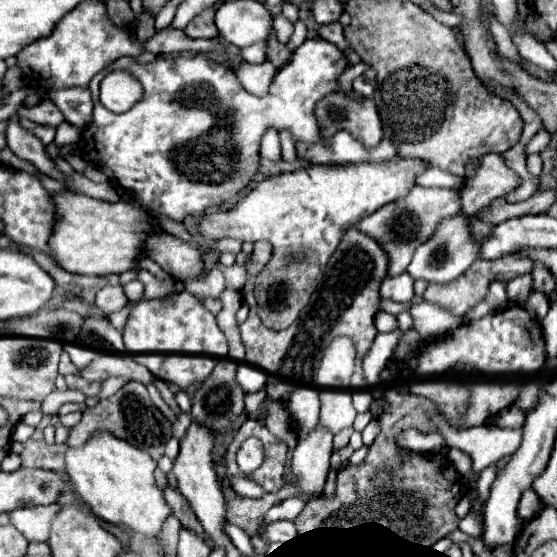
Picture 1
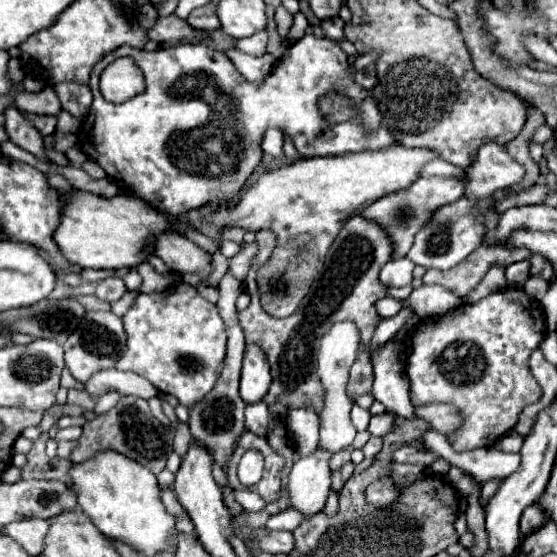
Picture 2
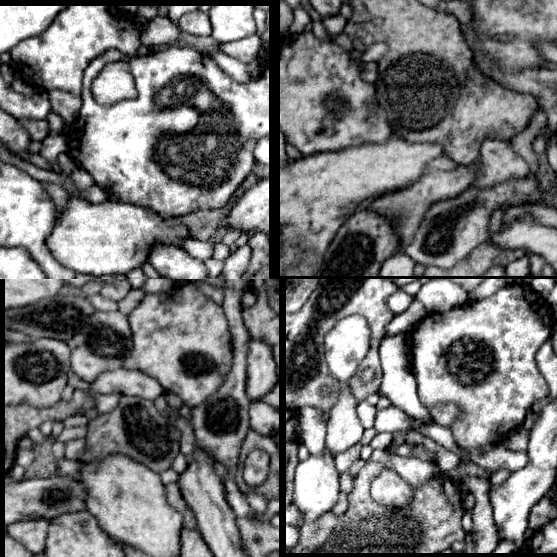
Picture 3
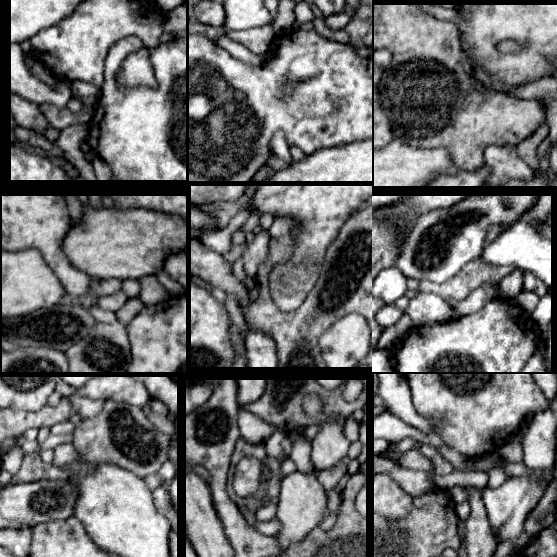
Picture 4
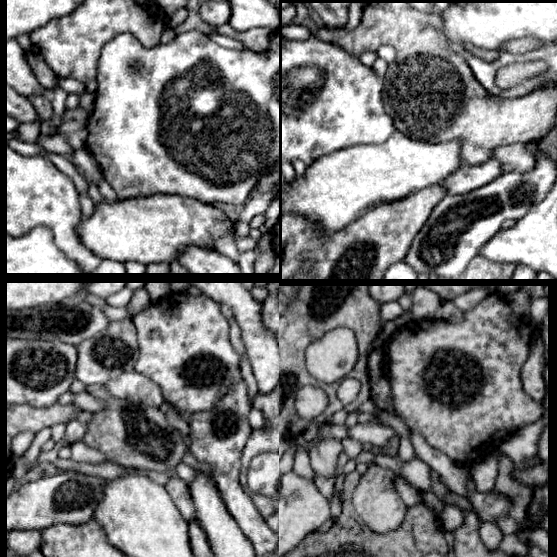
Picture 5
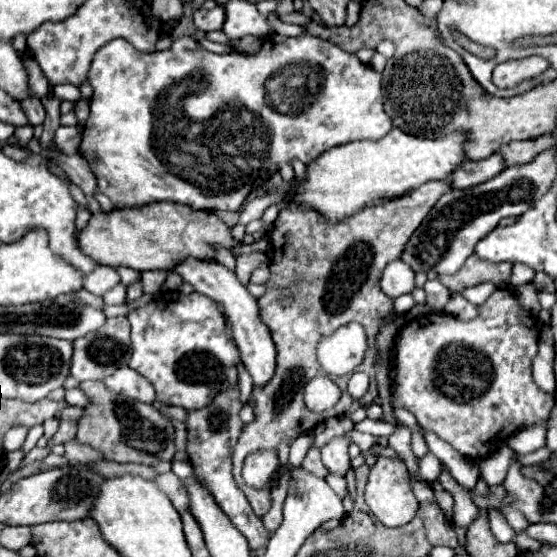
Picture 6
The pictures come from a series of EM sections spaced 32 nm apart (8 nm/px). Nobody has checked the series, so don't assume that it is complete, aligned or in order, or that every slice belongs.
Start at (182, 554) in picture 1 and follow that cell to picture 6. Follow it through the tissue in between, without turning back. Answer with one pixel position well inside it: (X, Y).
(193, 534)

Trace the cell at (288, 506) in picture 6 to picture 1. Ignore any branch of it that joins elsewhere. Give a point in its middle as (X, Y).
(311, 457)

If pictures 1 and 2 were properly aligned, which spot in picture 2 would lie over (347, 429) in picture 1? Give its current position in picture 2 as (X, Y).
(347, 444)

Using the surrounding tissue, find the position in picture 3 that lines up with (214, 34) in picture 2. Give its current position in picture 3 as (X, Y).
(204, 39)

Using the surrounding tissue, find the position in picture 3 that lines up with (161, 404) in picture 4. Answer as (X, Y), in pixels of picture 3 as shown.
(175, 398)

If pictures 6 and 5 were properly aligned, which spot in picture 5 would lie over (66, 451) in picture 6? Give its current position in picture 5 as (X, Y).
(73, 455)

